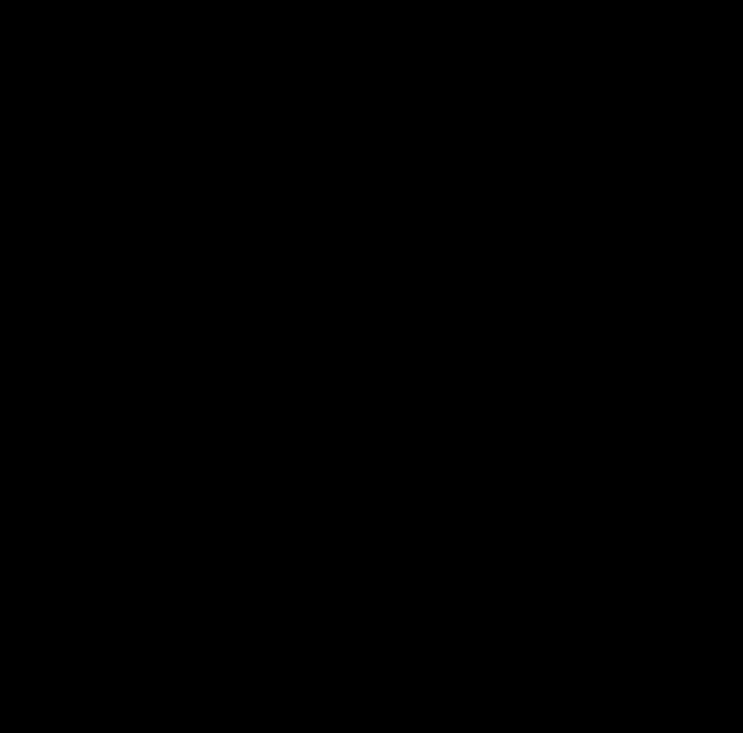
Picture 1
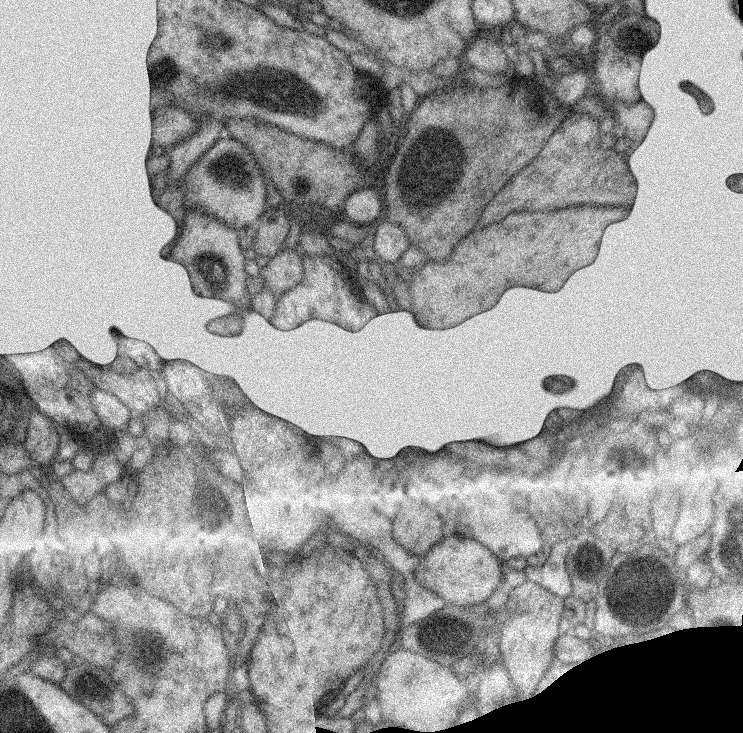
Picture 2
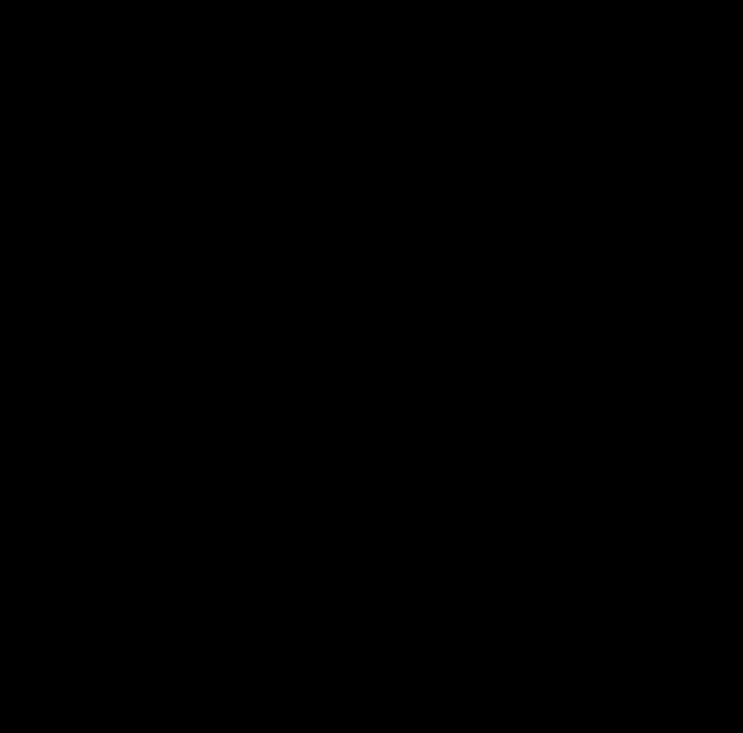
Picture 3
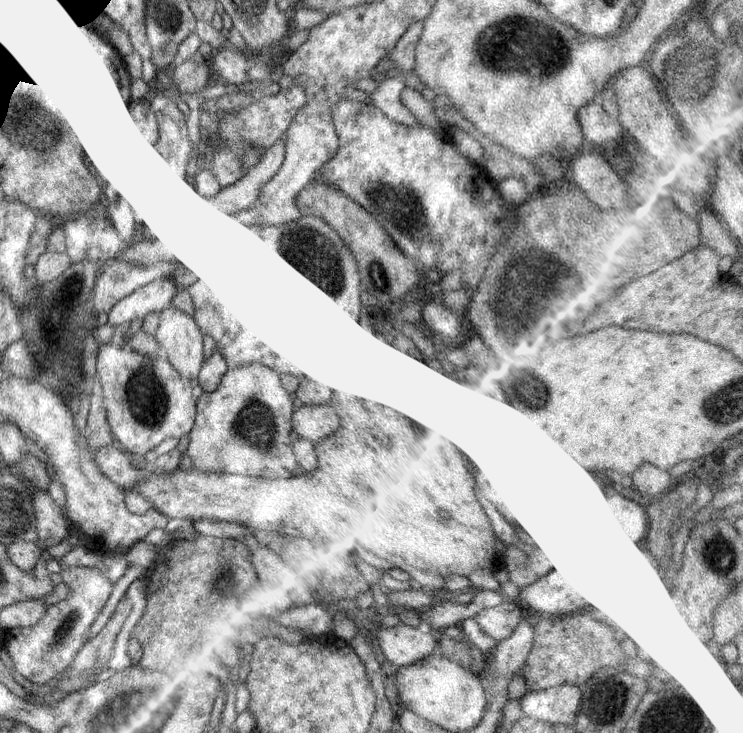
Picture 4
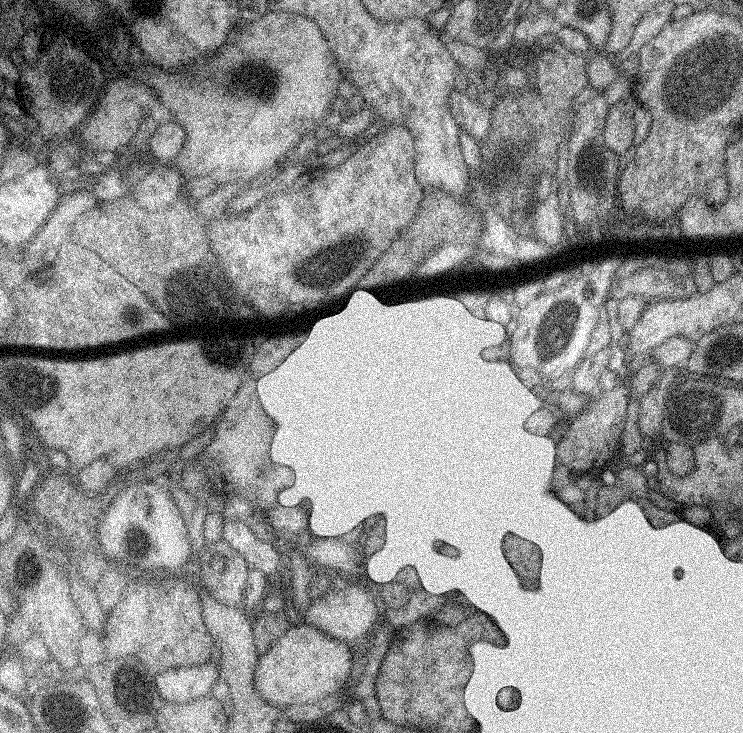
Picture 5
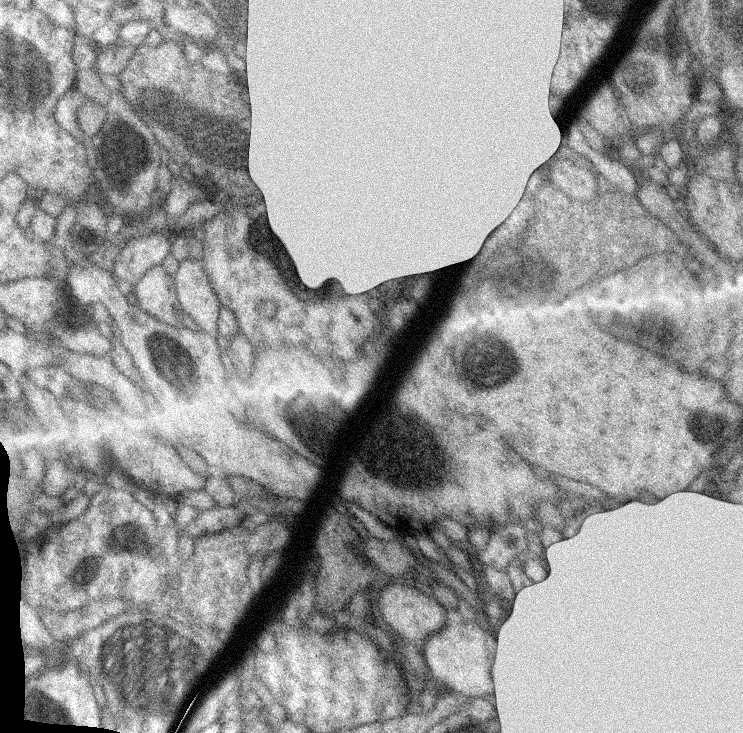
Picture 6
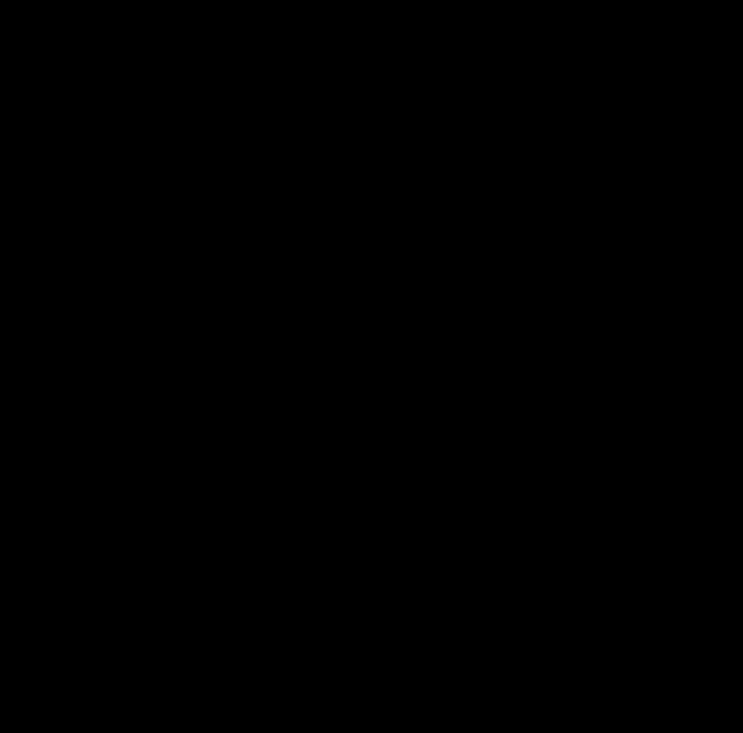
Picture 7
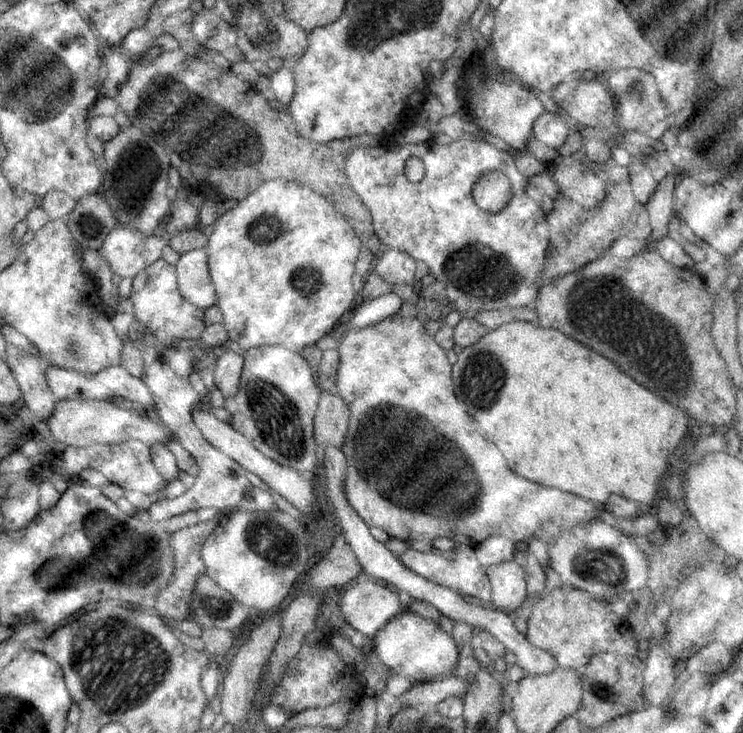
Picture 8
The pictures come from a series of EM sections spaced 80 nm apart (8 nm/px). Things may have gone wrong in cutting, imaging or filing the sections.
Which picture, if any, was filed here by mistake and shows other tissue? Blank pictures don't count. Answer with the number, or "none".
none

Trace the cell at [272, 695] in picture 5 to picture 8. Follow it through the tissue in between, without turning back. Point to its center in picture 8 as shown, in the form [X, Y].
[417, 649]

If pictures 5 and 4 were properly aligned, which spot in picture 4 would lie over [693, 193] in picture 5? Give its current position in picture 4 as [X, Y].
[27, 207]

